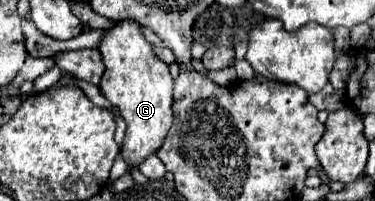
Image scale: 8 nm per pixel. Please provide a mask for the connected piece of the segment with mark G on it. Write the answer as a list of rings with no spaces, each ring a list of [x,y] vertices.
[[[122,20],[114,28],[110,28],[98,50],[106,66],[100,80],[100,92],[112,106],[118,108],[120,116],[126,122],[126,136],[120,154],[132,168],[144,162],[150,154],[156,154],[156,150],[160,150],[160,144],[166,140],[166,134],[174,120],[172,76],[168,72],[168,64],[152,54],[152,46],[144,40],[140,26],[132,20]]]

